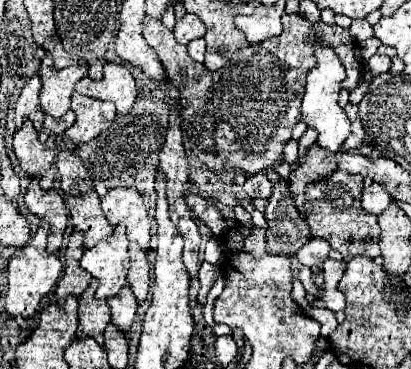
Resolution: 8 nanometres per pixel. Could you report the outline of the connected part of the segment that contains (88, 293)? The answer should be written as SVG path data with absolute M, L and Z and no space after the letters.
M93 278L87 290L79 296L79 326L77 326L77 338L95 338L99 344L103 344L103 332L105 326L111 322L109 304L95 298L99 282Z

